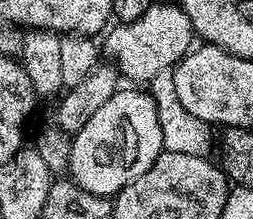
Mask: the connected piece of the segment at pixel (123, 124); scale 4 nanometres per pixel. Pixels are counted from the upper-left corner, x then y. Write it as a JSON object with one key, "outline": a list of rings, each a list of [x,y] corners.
{"outline":[[[129,88],[133,90],[118,89],[116,94],[99,108],[83,124],[79,133],[72,135],[69,147],[71,148],[71,160],[69,161],[69,174],[72,181],[78,182],[81,187],[92,194],[104,194],[116,196],[120,190],[131,180],[139,180],[151,164],[163,153],[161,142],[133,142],[133,146],[121,146],[121,130],[133,130],[133,114],[137,118],[157,118],[157,101],[152,93],[141,88]]]}

